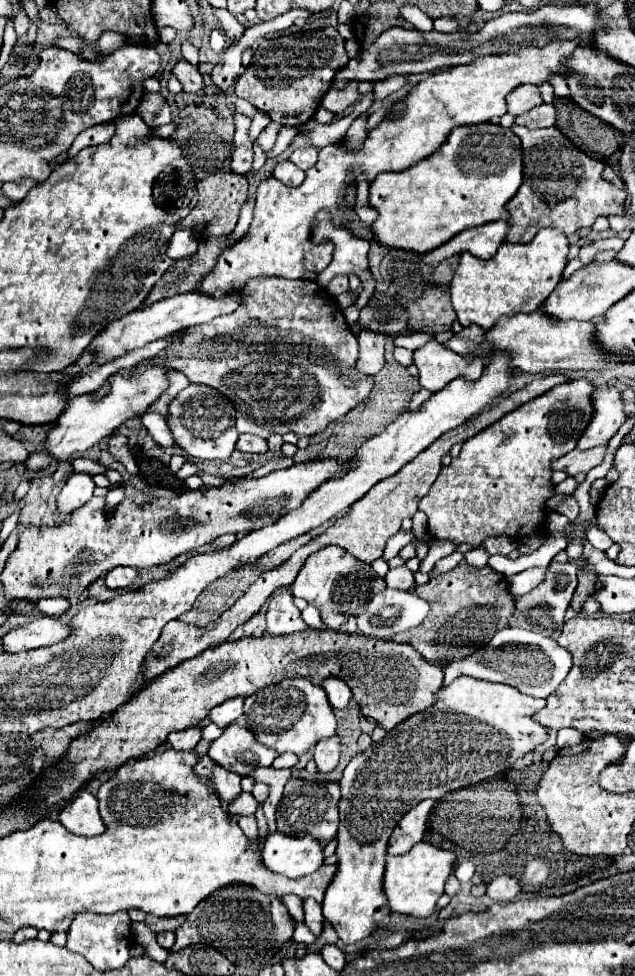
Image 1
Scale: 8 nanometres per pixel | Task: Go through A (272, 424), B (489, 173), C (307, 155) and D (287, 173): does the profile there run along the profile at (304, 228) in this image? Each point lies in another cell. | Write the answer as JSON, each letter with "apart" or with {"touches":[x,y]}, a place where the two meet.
{"A":{"touches":[270,275]},"B":{"touches":[433,152]},"C":{"touches":[315,162]},"D":{"touches":[288,185]}}

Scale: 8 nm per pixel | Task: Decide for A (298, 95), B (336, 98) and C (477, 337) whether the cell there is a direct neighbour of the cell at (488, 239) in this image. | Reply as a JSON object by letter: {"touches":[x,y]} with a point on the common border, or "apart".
{"A":"apart","B":"apart","C":"apart"}

